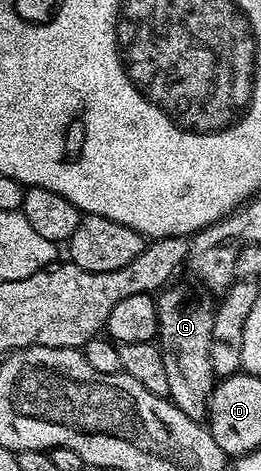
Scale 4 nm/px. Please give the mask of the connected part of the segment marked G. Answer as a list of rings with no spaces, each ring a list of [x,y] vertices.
[[[194,283],[174,284],[164,287],[155,302],[159,323],[157,344],[163,349],[171,403],[181,410],[181,414],[203,422],[207,420],[211,395],[217,383],[210,361],[210,340],[217,304],[214,299],[210,300],[212,297],[202,287]]]

